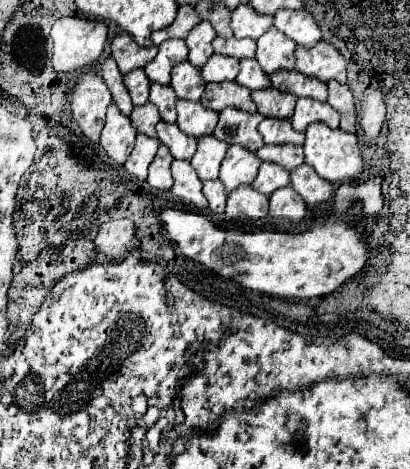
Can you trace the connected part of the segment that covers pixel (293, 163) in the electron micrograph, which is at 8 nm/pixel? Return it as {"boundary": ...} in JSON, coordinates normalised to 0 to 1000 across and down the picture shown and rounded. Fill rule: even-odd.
{"boundary":[[[641,309],[632,322],[622,322],[622,330],[637,343],[676,348],[676,352],[685,352],[700,365],[715,365],[729,352],[739,352],[739,318],[734,313],[710,313],[710,309]]]}

